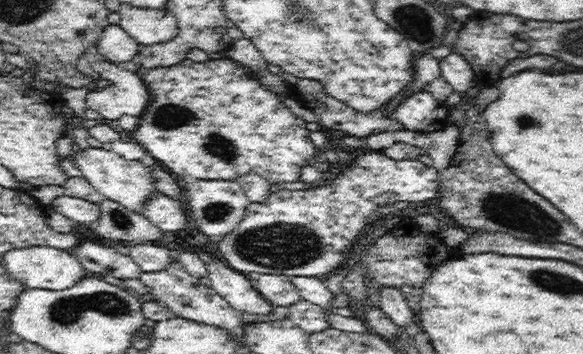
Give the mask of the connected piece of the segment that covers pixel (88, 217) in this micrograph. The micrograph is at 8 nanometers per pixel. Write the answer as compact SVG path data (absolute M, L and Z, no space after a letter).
M65 194L55 198L48 209L62 213L75 223L84 223L94 227L101 215L100 207L101 205L86 201L86 199L69 197Z

